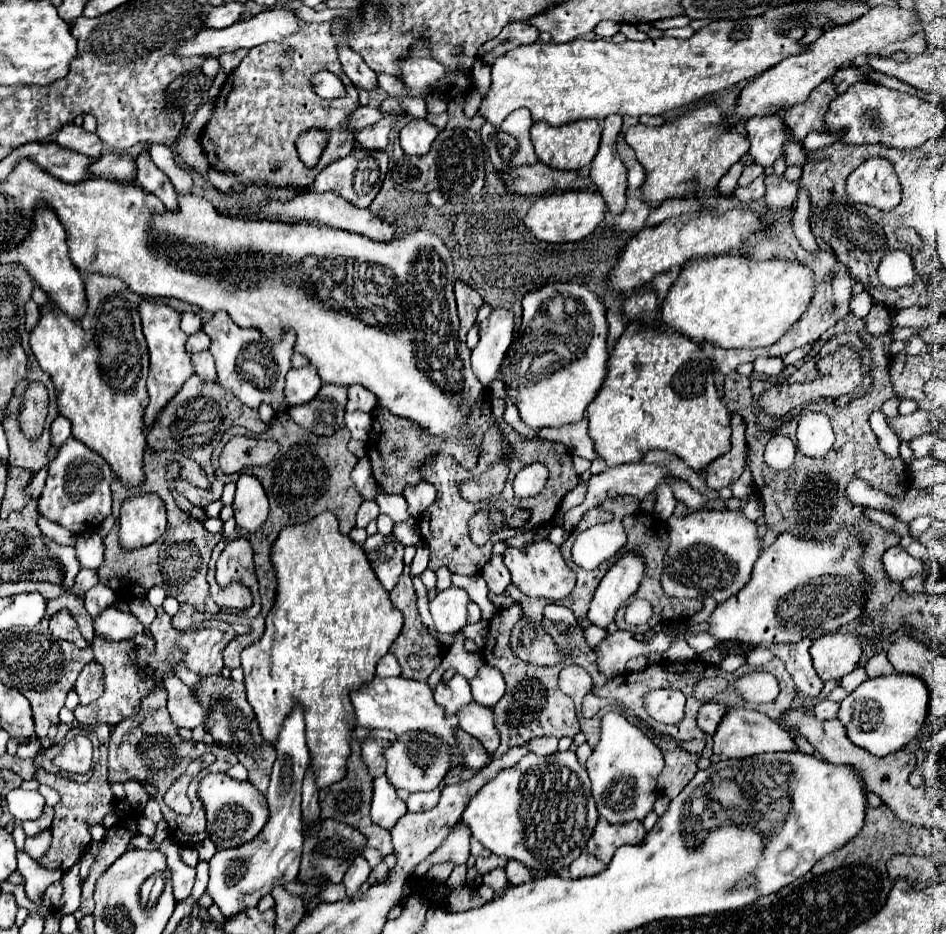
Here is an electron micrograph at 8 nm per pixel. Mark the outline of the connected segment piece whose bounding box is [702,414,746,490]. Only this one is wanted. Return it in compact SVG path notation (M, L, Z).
M732 414L732 450L720 458L716 458L706 472L702 474L706 484L712 490L720 490L730 486L742 472L746 460L746 440L744 440L744 420L738 414Z

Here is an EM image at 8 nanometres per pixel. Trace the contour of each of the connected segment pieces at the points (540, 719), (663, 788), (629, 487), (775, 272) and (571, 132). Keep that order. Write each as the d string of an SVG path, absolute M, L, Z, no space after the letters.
M516 604L512 608L500 610L490 620L490 632L486 646L482 648L482 656L488 664L498 668L506 680L506 694L502 700L494 706L494 724L500 732L500 746L494 752L488 752L490 758L498 758L504 752L508 752L514 746L522 746L534 736L568 736L574 738L580 732L580 724L574 712L574 702L570 696L560 692L558 688L558 674L564 668L564 664L556 666L538 666L520 660L512 648L510 648L510 630L512 626L524 616L522 608Z
M658 742L666 756L666 766L658 776L658 790L666 794L668 798L676 798L682 788L694 778L698 766L698 756L684 752L678 744L668 742Z
M638 462L638 464L622 464L622 466L606 468L604 472L600 472L600 474L596 474L596 476L590 478L584 500L582 500L578 506L574 506L574 508L570 508L570 510L566 512L566 524L564 524L564 528L566 528L568 532L572 532L572 530L578 526L580 518L584 516L584 512L588 512L588 510L600 506L600 504L606 502L606 500L612 500L612 498L618 498L618 496L626 496L626 494L632 494L632 496L636 496L636 498L642 500L642 498L648 496L666 476L668 476L666 468L654 466L654 464L644 464L644 462Z
M724 254L688 262L670 286L662 306L662 322L696 344L712 342L718 348L764 348L778 342L804 314L812 300L814 274L808 266L788 260L750 262L744 256Z
M578 120L566 126L550 126L546 122L532 124L532 144L540 162L558 170L580 170L592 162L600 144L600 124L598 120Z

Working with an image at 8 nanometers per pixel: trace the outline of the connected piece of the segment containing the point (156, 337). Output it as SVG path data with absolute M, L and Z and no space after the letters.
M144 300L138 306L142 326L144 326L144 336L148 342L148 352L150 352L150 376L148 376L148 394L150 394L150 404L144 414L146 428L154 422L154 418L162 412L162 408L170 402L170 398L180 390L180 386L194 374L194 364L190 360L190 354L186 352L184 344L188 336L180 330L180 314L160 302L150 302Z

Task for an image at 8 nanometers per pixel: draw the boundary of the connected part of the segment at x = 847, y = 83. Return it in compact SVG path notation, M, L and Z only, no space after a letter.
M860 62L858 66L848 66L848 68L838 70L834 74L834 78L832 78L836 92L842 94L842 92L846 92L856 82L870 82L870 78L868 78L870 72L874 72L874 70L866 62Z

